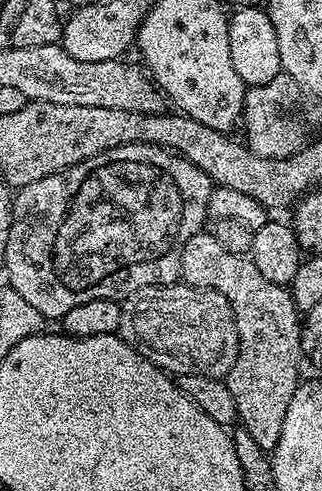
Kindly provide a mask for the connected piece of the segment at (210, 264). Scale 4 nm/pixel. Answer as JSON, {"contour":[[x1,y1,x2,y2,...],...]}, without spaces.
{"contour":[[209,231,197,232,184,246,182,255,181,283,191,284,193,288,216,290,228,298,228,306,232,306,232,314,238,331,238,357,232,370,224,377,228,390,232,390,232,398,236,398,238,424,252,439,260,445,260,450,273,453,280,442,280,430,284,430,284,414,288,414,288,402,292,402,292,394,296,394,303,379,302,364,302,326,298,307,290,296,289,287,268,282,260,270,250,261,249,255,232,254,232,250,224,250,220,242]]}

